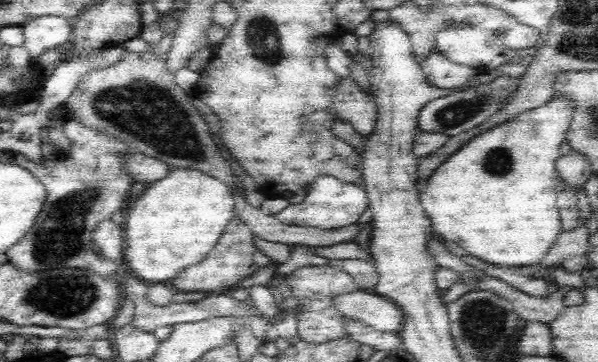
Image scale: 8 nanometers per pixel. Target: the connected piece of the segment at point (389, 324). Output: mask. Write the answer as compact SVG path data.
M353 291L332 298L342 316L359 321L379 332L400 334L403 313L400 308L374 292Z

